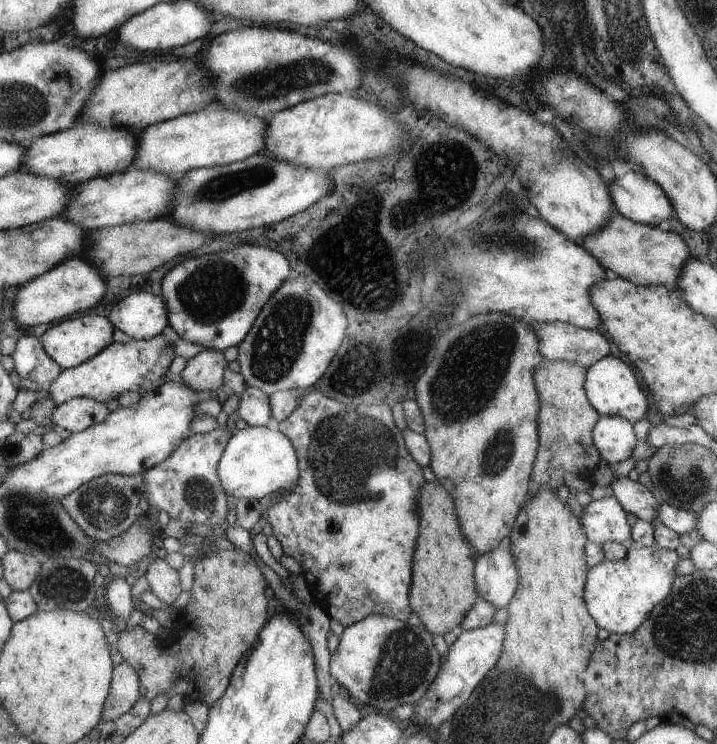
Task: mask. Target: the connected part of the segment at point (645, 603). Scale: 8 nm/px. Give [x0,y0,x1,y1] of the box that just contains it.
[583,542,679,634]

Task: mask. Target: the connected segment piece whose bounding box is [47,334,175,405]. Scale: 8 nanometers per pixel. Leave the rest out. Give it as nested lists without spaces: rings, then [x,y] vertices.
[[[160,334],[147,340],[111,342],[97,356],[75,368],[63,369],[60,377],[48,384],[47,388],[58,405],[77,397],[97,399],[105,405],[110,400],[117,399],[121,392],[129,390],[142,396],[155,390],[164,381],[164,374],[174,357],[172,346]]]

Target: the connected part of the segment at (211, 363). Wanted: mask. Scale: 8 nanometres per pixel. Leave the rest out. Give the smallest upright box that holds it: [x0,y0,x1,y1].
[179,349,226,395]

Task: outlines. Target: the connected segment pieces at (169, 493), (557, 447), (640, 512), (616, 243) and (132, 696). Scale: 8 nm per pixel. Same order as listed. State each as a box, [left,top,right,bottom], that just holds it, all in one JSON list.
[[141,423,231,528],[528,359,600,497],[608,476,661,522],[579,212,690,288],[101,661,140,721]]

